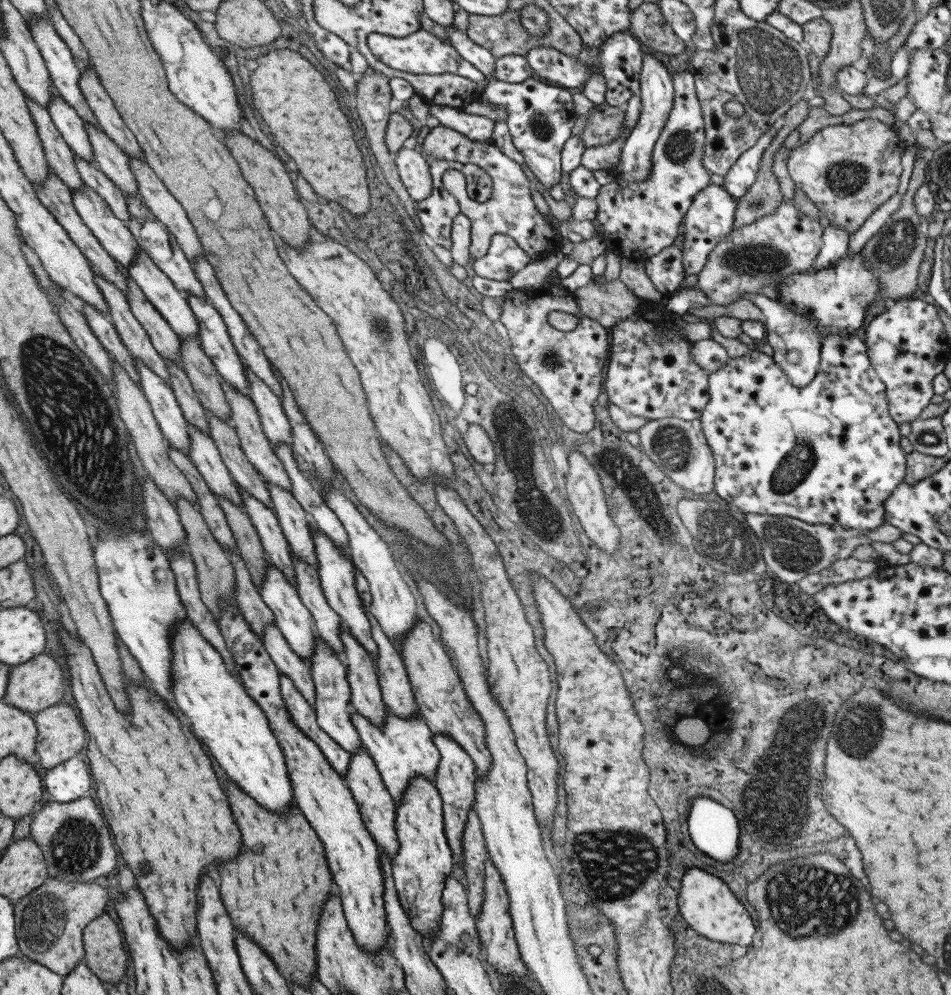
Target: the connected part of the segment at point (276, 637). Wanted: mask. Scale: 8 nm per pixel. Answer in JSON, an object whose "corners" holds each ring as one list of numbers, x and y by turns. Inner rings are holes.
{"corners":[[266,625,263,632,263,643,268,656,282,675,292,679,296,688,315,706,315,684,308,664,290,648,288,641,276,625]]}

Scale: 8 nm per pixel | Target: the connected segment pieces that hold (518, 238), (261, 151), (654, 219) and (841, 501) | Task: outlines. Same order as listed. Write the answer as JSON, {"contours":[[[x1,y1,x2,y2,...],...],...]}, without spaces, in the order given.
{"contours":[[[438,125,431,128,423,141,424,155,433,158,444,158,465,165,478,165,490,176,493,184,491,197,486,202,476,202,467,193,466,177,460,170,449,168,442,176,442,183,460,205,460,213,466,215,471,222,471,245,469,253,474,259,487,253,491,245,492,236,495,234,507,234,522,247,522,250,531,256,531,262,544,260,544,258,560,251,563,237,556,232,551,223,542,215,530,195,532,184,528,176,524,174,520,165,507,157,490,140,474,142,467,136,456,132,446,126]],[[242,132,224,134,224,142,230,148,230,152,236,158,236,162,240,164,244,180,254,188,258,204,260,204,262,212,266,214,272,230,278,232,278,236,284,242,288,242,290,246,302,248,304,242,310,241,308,230,310,230,312,224,308,219,308,214,306,214,306,208,298,200,298,194,294,190,294,184,292,184,290,176,284,172,282,162,270,150,262,148,258,142,254,142,252,138,244,136]],[[689,71,678,72,673,75,674,104,668,113,664,128,652,155,652,170,650,177,642,183,628,183,622,181,620,176,608,185,602,185,599,195,596,196,598,212,596,219,604,230,603,243,607,251,612,254,632,258,635,260,647,260,660,254,662,250,674,244,678,236,678,230,682,226,684,215,688,212,694,197,711,184,711,174,703,165,703,146,705,145,705,122,695,87,695,76]],[[827,334,821,341,820,362,814,380,804,388,796,388,788,380,773,357,758,351,760,343,753,345,751,351,728,362,716,372,709,374,710,400,701,414,701,423,715,462,715,485,713,492,721,496,729,505,740,508,742,513,754,515,774,515,796,518,812,525,840,525,847,529,874,530,886,523,884,501,892,491,903,482,906,474,907,454,900,447,901,435,898,424,892,420,885,395,885,384,877,375,867,353,866,343,856,335,831,336]]]}

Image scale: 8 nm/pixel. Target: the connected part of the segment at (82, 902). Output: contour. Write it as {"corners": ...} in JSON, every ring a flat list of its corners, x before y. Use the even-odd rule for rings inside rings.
{"corners":[[49,878,42,886,35,888,14,905,16,938,21,954,38,962,52,972,64,977,84,961,83,930,100,915,104,915,108,904,107,885,103,880,84,882,64,882,58,878]]}

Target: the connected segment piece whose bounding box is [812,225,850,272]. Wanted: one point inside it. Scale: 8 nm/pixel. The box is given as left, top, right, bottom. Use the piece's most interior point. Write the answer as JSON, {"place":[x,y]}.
{"place":[835,238]}

